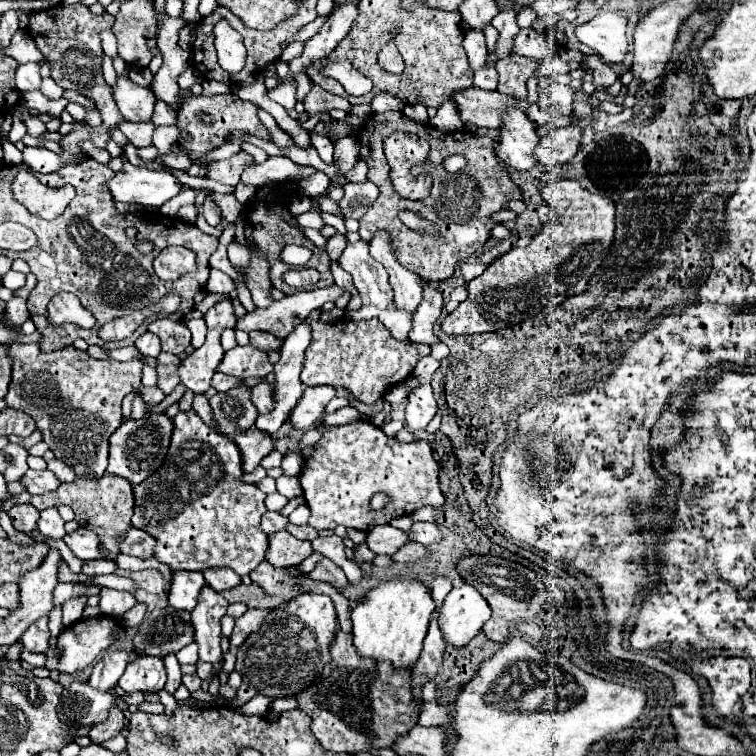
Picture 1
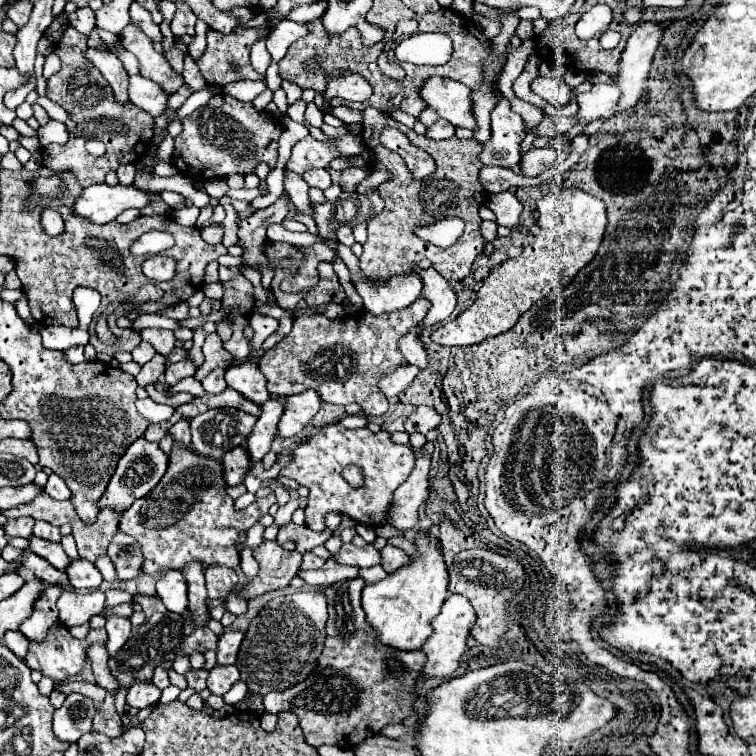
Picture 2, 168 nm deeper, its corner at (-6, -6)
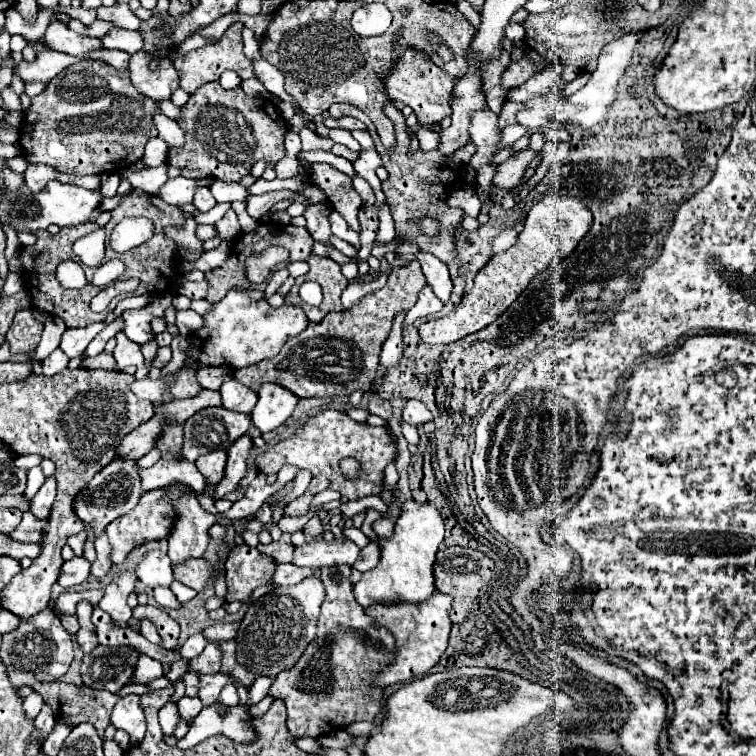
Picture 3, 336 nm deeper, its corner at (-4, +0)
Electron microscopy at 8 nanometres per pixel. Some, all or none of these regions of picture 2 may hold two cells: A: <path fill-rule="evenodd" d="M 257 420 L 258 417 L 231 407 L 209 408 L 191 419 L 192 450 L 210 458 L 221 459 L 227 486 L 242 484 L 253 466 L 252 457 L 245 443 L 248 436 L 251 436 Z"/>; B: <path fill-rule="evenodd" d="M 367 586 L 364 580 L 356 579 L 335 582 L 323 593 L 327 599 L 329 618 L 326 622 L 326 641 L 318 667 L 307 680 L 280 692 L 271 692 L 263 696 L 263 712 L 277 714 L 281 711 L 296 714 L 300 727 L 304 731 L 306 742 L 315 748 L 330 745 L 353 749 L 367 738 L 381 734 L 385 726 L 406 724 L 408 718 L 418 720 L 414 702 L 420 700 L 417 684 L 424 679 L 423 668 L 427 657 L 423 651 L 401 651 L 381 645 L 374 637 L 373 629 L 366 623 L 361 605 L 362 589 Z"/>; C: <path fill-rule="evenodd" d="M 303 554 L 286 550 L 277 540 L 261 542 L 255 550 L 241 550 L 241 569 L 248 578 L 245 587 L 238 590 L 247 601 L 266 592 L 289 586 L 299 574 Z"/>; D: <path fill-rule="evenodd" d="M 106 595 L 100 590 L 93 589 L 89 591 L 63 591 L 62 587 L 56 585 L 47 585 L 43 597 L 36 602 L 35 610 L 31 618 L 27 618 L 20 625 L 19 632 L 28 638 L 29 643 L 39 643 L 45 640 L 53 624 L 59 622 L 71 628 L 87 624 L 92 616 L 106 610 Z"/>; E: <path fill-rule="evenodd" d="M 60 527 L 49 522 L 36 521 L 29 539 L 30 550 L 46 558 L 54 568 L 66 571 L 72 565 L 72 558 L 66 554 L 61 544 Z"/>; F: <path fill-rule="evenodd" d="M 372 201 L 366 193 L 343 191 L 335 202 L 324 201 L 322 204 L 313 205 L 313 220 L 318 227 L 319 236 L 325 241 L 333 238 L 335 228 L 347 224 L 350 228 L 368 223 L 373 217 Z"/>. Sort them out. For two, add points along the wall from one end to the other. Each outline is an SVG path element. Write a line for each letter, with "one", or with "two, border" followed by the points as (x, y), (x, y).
A: two, border (244, 445), (235, 445), (220, 458)
B: one
C: two, border (253, 550), (253, 557), (257, 561), (258, 571), (252, 579), (248, 580)
D: two, border (62, 590), (55, 602), (59, 620)
E: two, border (32, 535), (46, 539), (60, 542)
F: one

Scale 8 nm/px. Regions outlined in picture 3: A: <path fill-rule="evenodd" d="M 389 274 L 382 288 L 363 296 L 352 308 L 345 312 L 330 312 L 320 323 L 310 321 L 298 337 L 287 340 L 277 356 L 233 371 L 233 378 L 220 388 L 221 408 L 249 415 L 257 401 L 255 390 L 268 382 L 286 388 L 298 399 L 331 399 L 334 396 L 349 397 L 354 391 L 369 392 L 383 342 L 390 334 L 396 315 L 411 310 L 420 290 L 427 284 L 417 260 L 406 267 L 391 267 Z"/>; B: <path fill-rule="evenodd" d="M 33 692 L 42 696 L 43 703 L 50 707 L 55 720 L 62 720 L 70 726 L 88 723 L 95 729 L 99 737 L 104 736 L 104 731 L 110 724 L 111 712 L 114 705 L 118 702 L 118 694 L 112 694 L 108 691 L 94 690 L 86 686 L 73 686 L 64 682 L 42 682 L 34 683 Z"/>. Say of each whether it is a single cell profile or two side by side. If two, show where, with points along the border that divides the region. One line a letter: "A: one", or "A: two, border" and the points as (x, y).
A: two, border (233, 376), (240, 383), (254, 391)
B: one

